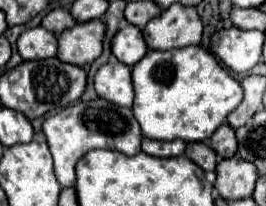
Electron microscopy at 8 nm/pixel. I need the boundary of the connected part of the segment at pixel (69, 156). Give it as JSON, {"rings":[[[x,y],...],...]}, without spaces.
{"rings":[[[97,98],[93,102],[77,102],[73,106],[63,108],[59,114],[45,118],[43,134],[47,138],[47,146],[55,162],[55,176],[61,186],[75,186],[75,180],[77,180],[75,164],[89,150],[97,150],[103,146],[115,146],[109,150],[119,150],[131,156],[141,150],[141,138],[143,138],[141,126],[137,126],[137,120],[133,118],[131,108],[117,106],[103,98]]]}

